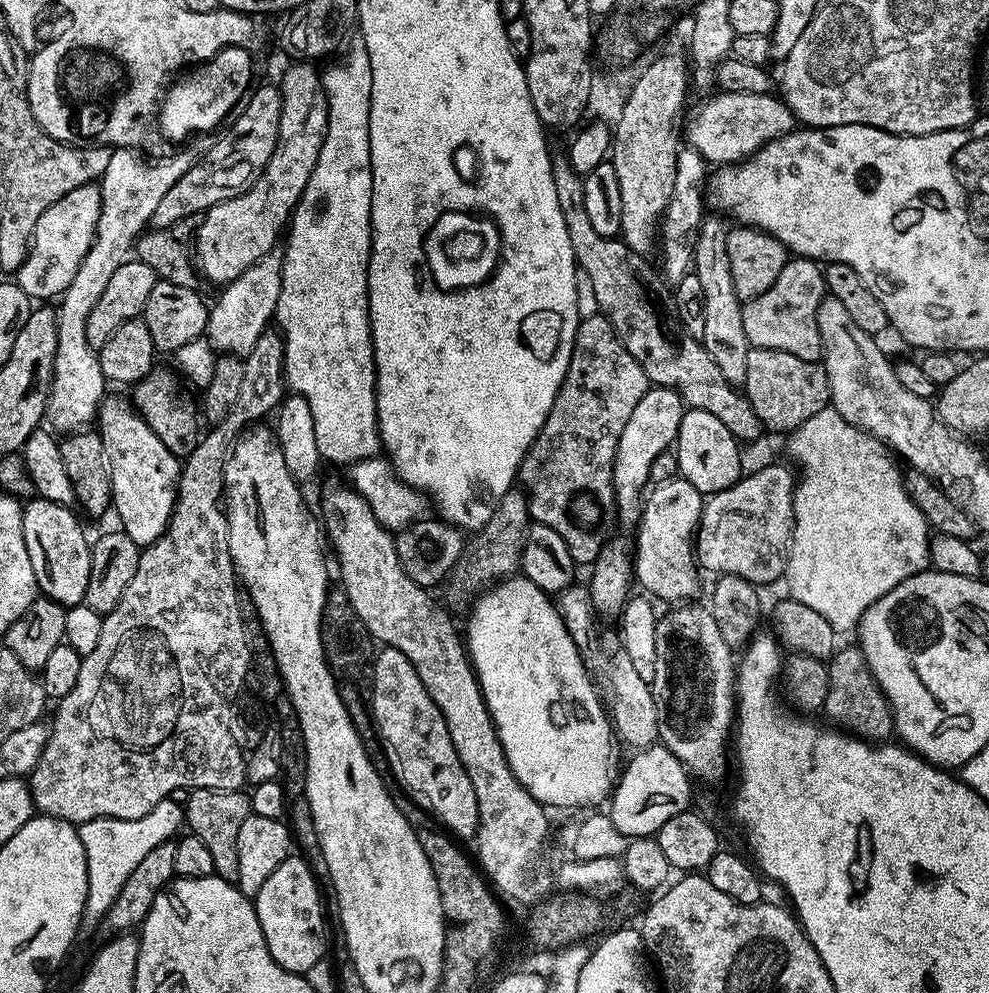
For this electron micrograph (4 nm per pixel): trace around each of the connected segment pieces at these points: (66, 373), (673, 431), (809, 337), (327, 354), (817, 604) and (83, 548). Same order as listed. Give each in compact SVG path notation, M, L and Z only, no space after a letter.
M118 148L112 152L110 163L99 178L102 210L98 214L98 230L94 234L94 242L82 258L82 266L74 280L70 282L59 297L56 308L58 322L58 350L54 354L54 374L52 389L48 395L47 423L56 434L83 432L93 427L100 411L100 402L106 395L106 381L102 374L100 357L97 349L86 342L86 318L90 318L90 310L102 298L106 285L118 266L133 259L138 237L149 227L154 210L158 210L158 202L162 202L166 190L186 174L198 159L198 152L188 148L161 164L147 164L136 157L137 153L128 148Z
M655 386L649 387L648 392L642 394L642 402L634 406L634 414L630 414L630 422L626 422L622 438L618 438L616 460L612 464L612 489L616 491L616 511L621 525L639 525L642 497L650 484L650 466L658 454L669 451L675 445L685 411L684 401L673 388Z
M807 258L789 259L788 264L782 266L782 274L774 278L774 286L770 286L770 290L758 294L758 298L743 301L742 325L749 345L782 350L803 360L819 361L822 349L816 315L824 295L826 289L821 265Z
M353 39L343 56L341 64L332 64L322 72L328 125L314 174L310 174L310 182L286 232L288 245L282 248L281 294L274 320L280 323L278 328L284 337L284 379L295 395L306 398L310 414L314 414L314 438L318 438L321 457L351 466L373 459L382 445L376 420L376 363L368 317L368 260L372 256L372 71L363 40Z
M830 406L818 410L818 414L814 414L814 418L806 418L806 422L802 422L802 426L798 426L796 431L787 437L787 440L788 452L792 455L793 462L800 467L800 476L798 472L798 479L795 481L792 497L794 526L792 527L792 545L788 548L787 595L791 599L802 602L802 606L810 606L810 610L822 614L822 618L826 618L826 622L830 622L830 626L837 634L844 634L844 632L850 631L851 628L853 631L859 625L864 611L878 598L882 598L887 592L894 590L894 586L906 582L906 578L923 572L929 567L928 541L930 539L930 529L922 510L918 510L918 506L914 506L910 494L904 489L902 468L894 459L893 453L889 451L883 441L876 439L869 432L864 432L861 428L855 428L850 422L846 422L846 418L842 418L842 414L838 414Z
M33 498L23 505L22 534L26 542L26 554L30 554L30 566L34 566L34 578L37 589L47 599L65 606L84 603L86 586L90 582L90 554L92 546L89 537L84 537L84 528L73 509L64 504L56 504L52 500Z

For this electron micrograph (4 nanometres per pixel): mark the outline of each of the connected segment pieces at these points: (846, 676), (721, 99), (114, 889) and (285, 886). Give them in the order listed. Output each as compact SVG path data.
M837 647L832 653L828 666L828 693L822 709L823 715L828 715L833 720L837 729L851 734L865 742L884 742L894 732L892 723L892 708L887 700L877 698L868 700L868 684L873 683L872 674L868 671L868 665L864 663L864 654L859 647Z
M720 92L715 95L693 114L692 125L688 128L691 147L709 165L737 163L763 148L769 141L793 131L794 117L779 95L768 92Z
M169 798L158 802L158 806L150 810L150 814L137 820L101 818L87 820L85 824L79 825L78 831L82 838L82 846L86 850L88 871L87 911L104 913L114 902L114 898L118 898L118 890L126 886L126 878L134 874L134 866L138 866L138 862L142 862L142 858L146 858L146 854L150 854L154 846L169 843L181 831L179 828L182 828L184 823L183 807Z
M292 854L282 862L282 866L278 866L278 870L274 870L274 874L270 874L270 878L266 878L262 890L258 890L254 897L266 946L274 962L291 972L307 974L310 966L314 966L326 956L324 908L320 905L320 888L315 879L317 880L317 877L307 859Z

